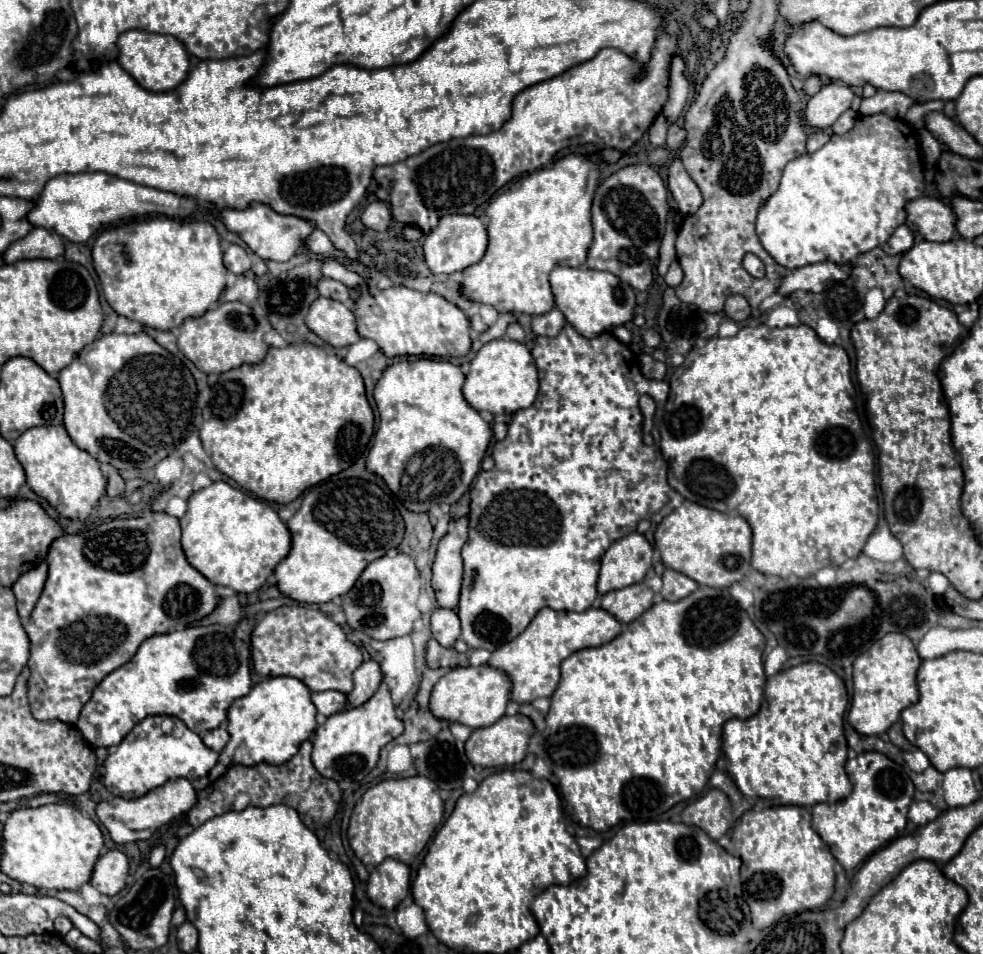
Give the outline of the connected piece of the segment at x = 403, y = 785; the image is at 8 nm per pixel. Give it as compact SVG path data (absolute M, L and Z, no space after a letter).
M426 776L382 780L368 788L354 806L348 828L348 842L354 854L366 866L378 866L386 858L396 858L404 864L410 864L424 850L430 836L440 826L442 814L444 802L440 798L440 790Z

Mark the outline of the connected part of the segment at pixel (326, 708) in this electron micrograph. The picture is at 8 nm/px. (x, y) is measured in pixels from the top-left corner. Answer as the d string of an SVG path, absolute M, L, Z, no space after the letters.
M336 690L312 692L312 702L314 702L318 712L322 712L324 716L332 716L346 706L346 694L336 692Z

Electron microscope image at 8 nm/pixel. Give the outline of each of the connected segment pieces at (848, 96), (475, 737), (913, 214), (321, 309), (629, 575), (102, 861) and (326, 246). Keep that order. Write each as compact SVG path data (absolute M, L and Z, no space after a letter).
M840 82L824 84L820 92L810 96L806 104L806 110L804 110L806 122L814 128L832 126L838 120L838 116L850 108L852 98L854 98L854 92L850 90L850 86Z
M516 714L516 716L504 716L496 724L488 728L476 728L472 736L466 740L466 756L474 766L482 768L500 768L500 766L512 766L524 760L528 740L534 734L534 724L528 716Z
M938 198L910 200L906 204L906 224L914 226L930 242L948 242L956 234L952 208Z
M322 296L314 300L306 316L306 324L316 336L320 336L334 348L344 348L360 340L360 334L356 332L354 312L336 300L328 300Z
M632 532L618 540L616 544L612 544L612 548L608 548L608 552L604 554L598 592L606 594L610 590L642 582L650 566L652 566L650 542L642 534Z
M108 850L106 854L102 854L96 860L90 884L98 892L102 892L106 896L114 896L126 886L126 876L128 876L126 854L120 850Z
M314 230L314 232L312 232L304 242L306 242L308 250L312 250L312 252L316 252L316 254L334 256L338 262L342 262L342 264L350 264L350 260L346 260L346 258L342 256L342 252L336 250L336 248L332 246L330 238L328 238L324 232L320 232L320 230Z

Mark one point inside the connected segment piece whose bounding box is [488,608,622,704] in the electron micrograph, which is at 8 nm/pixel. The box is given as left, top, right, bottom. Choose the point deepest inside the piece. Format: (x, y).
(532, 660)

